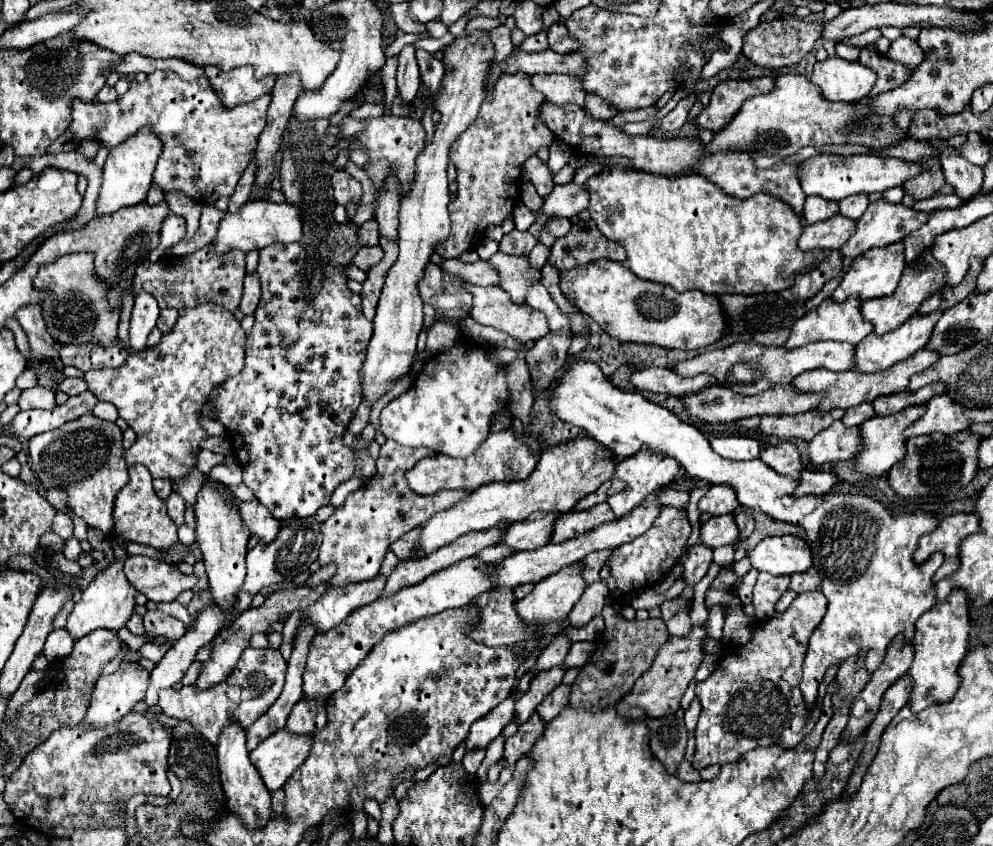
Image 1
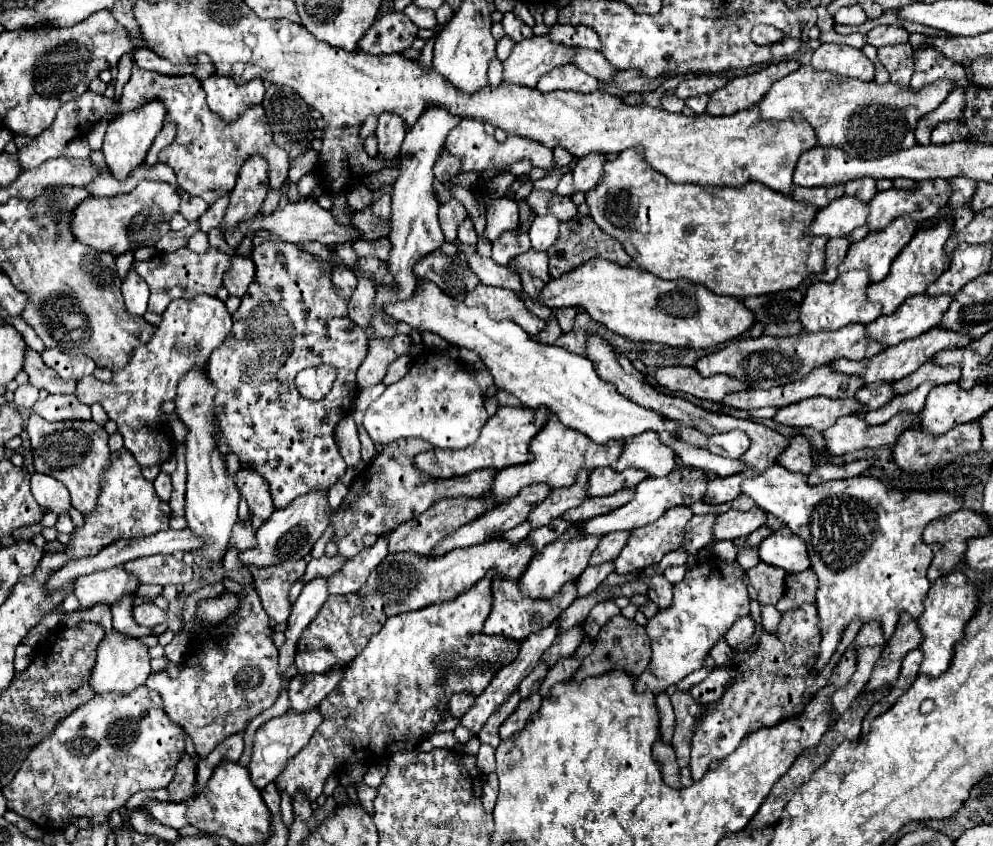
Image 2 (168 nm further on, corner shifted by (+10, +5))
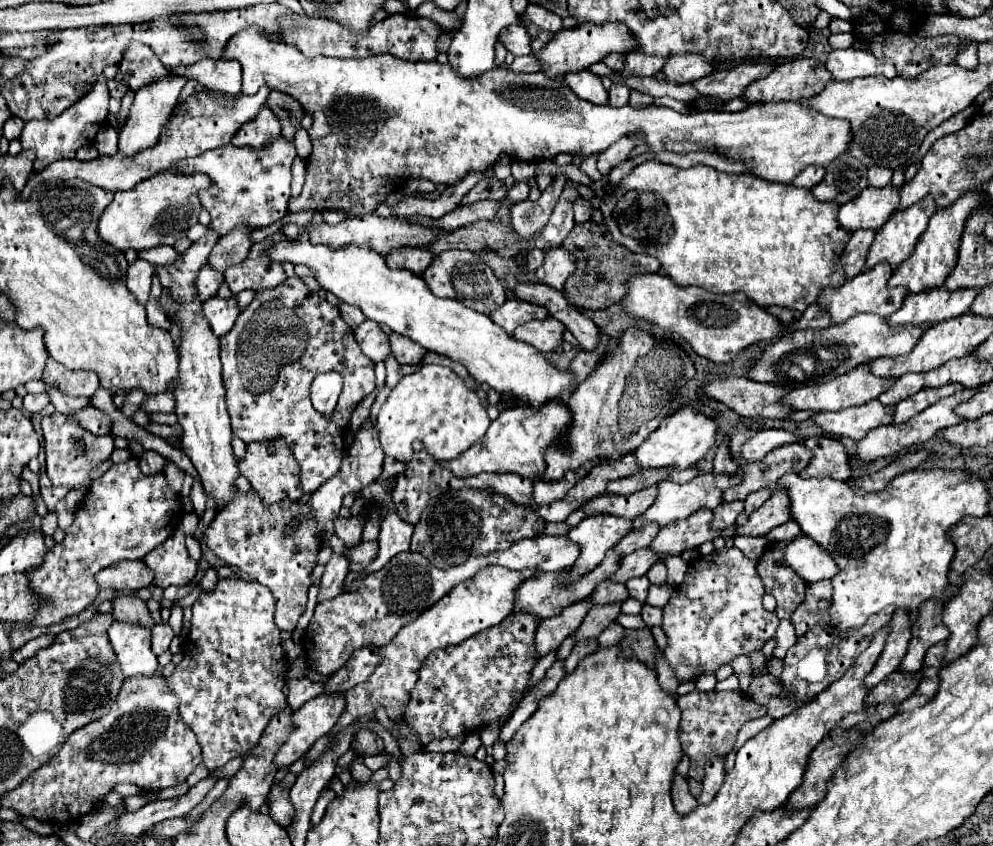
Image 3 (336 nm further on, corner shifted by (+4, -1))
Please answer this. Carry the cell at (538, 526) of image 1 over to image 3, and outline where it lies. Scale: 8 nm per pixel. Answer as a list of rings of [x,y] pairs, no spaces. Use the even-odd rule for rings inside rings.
[[[627,454],[621,462],[611,462],[609,466],[593,466],[593,470],[589,470],[587,476],[581,478],[581,482],[577,482],[567,492],[565,500],[567,502],[583,502],[583,500],[601,496],[605,492],[605,486],[609,480],[629,476],[635,470],[637,470],[637,466],[633,466],[633,454]]]

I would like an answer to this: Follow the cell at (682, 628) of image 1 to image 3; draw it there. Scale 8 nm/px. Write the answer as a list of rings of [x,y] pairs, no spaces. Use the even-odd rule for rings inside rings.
[[[657,562],[657,564],[653,564],[653,566],[649,568],[649,572],[647,572],[645,576],[649,578],[651,584],[655,584],[655,586],[663,586],[663,584],[667,582],[667,568],[665,568],[663,562]]]

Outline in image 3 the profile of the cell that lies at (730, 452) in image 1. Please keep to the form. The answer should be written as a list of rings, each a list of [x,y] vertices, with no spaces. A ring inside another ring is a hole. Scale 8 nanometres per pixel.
[[[761,430],[757,432],[753,438],[749,438],[743,446],[741,446],[741,460],[751,462],[751,460],[761,460],[769,450],[773,450],[775,446],[781,444],[789,444],[789,442],[797,442],[797,436],[785,430]]]

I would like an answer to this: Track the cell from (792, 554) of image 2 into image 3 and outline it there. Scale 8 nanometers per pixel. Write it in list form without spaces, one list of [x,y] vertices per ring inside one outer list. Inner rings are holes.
[[[801,534],[785,546],[785,562],[805,580],[817,582],[833,578],[837,574],[837,564],[833,558],[813,542],[813,538]]]

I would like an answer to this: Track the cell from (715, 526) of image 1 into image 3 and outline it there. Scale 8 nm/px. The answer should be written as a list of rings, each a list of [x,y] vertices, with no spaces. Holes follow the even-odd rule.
[[[775,494],[759,510],[755,510],[745,524],[735,526],[733,538],[765,536],[769,530],[785,524],[787,520],[789,520],[789,506],[785,506],[785,494]]]

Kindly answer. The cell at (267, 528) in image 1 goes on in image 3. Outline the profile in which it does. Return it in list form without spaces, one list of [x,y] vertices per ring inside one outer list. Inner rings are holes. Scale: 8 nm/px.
[[[251,442],[247,444],[247,454],[243,460],[239,460],[241,474],[251,482],[255,494],[263,500],[265,506],[277,504],[285,498],[293,498],[289,492],[297,492],[297,498],[301,498],[301,486],[297,482],[297,462],[293,462],[293,456],[289,450],[285,450],[283,442]]]

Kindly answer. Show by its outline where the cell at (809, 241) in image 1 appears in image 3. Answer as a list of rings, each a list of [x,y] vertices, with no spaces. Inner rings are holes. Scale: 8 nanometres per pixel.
[[[891,184],[881,190],[865,188],[861,196],[853,198],[851,202],[839,208],[837,220],[847,232],[865,228],[879,230],[895,210],[897,210],[897,188],[893,188]]]

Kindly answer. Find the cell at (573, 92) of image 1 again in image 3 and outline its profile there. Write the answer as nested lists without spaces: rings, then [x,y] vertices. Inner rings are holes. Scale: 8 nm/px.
[[[583,70],[583,72],[575,72],[575,74],[565,74],[563,82],[567,88],[571,88],[579,98],[589,100],[593,104],[607,104],[609,96],[607,90],[603,88],[603,82],[597,74]]]

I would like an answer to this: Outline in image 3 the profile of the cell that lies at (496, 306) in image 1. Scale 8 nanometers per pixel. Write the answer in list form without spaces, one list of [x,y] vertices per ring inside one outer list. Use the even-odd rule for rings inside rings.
[[[545,318],[545,320],[529,320],[523,326],[517,326],[517,330],[513,332],[513,338],[521,342],[529,342],[533,347],[541,352],[551,352],[555,348],[561,346],[563,338],[563,324],[559,320]]]

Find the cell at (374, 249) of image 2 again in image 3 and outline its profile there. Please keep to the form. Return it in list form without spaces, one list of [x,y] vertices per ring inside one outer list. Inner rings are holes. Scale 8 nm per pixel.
[[[397,248],[385,256],[389,268],[405,268],[415,274],[423,274],[423,270],[429,266],[431,260],[433,256],[421,248]]]

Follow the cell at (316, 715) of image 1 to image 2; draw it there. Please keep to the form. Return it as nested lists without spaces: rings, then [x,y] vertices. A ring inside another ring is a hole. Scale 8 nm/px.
[[[345,664],[343,668],[335,668],[335,672],[321,672],[321,674],[297,674],[291,684],[289,684],[289,700],[291,700],[291,708],[297,710],[297,712],[305,712],[309,708],[315,708],[319,706],[319,702],[341,682],[343,678],[343,670],[345,670]]]

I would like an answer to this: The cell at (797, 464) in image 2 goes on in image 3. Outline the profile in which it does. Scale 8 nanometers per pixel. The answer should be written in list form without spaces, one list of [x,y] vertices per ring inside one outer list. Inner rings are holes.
[[[815,436],[807,438],[805,446],[813,452],[813,458],[809,466],[805,466],[799,476],[801,478],[837,478],[847,480],[849,478],[849,464],[847,464],[847,452],[843,444],[835,438],[827,436]]]

